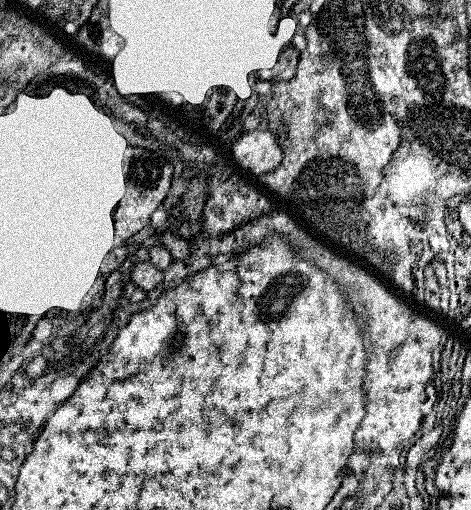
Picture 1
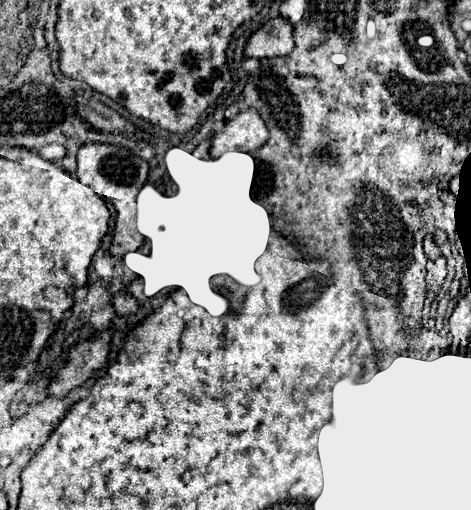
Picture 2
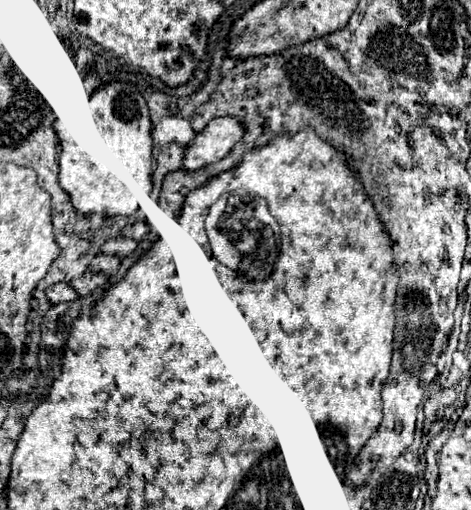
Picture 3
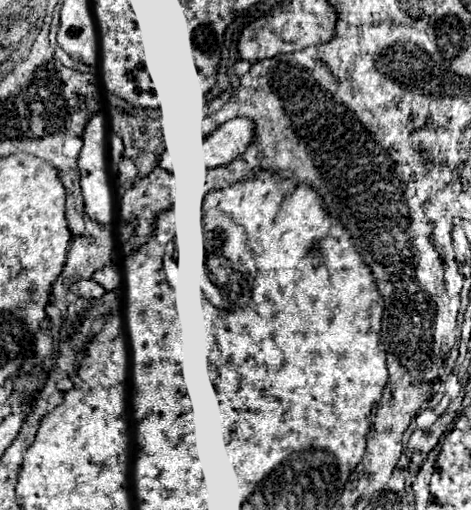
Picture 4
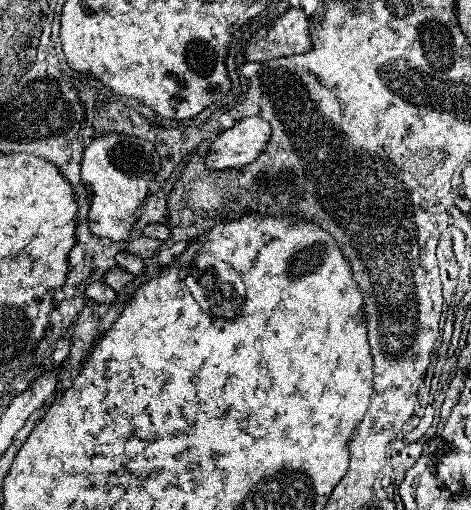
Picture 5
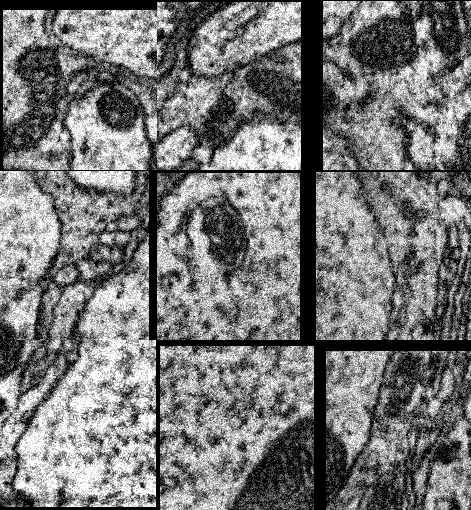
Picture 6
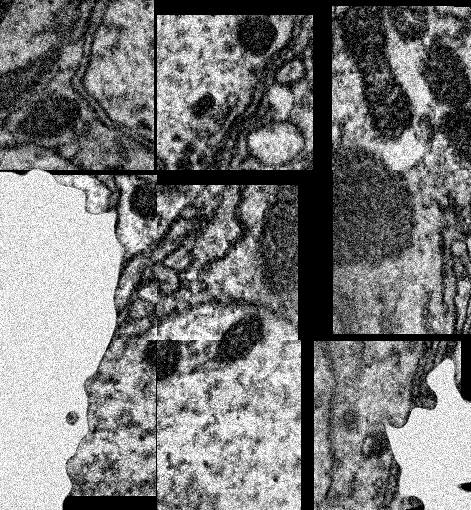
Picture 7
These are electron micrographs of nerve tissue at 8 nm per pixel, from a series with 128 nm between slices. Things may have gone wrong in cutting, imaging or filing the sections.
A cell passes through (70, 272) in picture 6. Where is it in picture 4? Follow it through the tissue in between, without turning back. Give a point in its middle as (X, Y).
(83, 288)

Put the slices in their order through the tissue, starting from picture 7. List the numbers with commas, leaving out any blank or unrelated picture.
7, 1, 2, 5, 4, 3, 6

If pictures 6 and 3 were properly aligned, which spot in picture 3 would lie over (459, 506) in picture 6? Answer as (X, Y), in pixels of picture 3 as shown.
(470, 481)

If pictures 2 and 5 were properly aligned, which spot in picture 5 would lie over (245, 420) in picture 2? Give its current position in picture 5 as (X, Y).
(232, 414)

